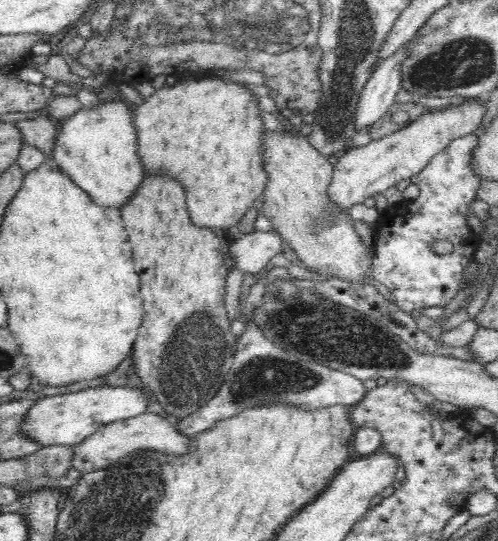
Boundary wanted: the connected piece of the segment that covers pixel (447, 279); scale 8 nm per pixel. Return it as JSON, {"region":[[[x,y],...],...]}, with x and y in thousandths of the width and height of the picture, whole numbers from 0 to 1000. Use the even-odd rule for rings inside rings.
{"region":[[[954,246],[932,253],[910,257],[900,272],[882,279],[843,316],[831,323],[827,340],[841,346],[841,360],[835,368],[811,368],[791,384],[783,381],[777,392],[763,396],[757,405],[757,421],[751,421],[751,449],[747,457],[747,512],[779,530],[791,545],[795,562],[807,575],[829,579],[831,573],[871,567],[871,564],[894,566],[918,543],[920,527],[928,519],[928,501],[952,484],[958,451],[968,449],[964,434],[940,418],[936,397],[940,397],[946,375],[952,372],[968,333],[956,325],[946,309],[948,279],[960,264]],[[871,445],[904,445],[912,462],[906,468],[880,471],[867,462]]]}

